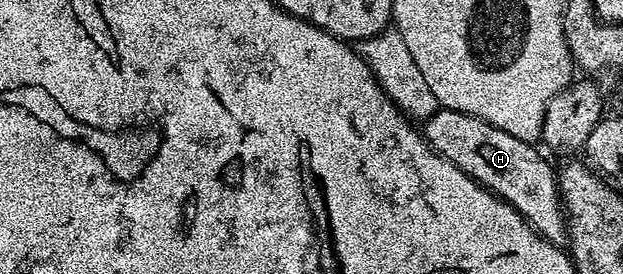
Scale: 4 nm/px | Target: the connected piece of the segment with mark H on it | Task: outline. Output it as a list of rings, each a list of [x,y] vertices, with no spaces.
[[[442,108],[424,121],[423,135],[439,154],[457,165],[470,178],[477,180],[487,190],[494,192],[499,198],[505,199],[540,235],[554,242],[564,239],[565,216],[558,193],[558,177],[554,167],[551,168],[550,164],[541,156],[537,150],[538,147],[511,136],[503,129],[494,128],[479,117]]]

